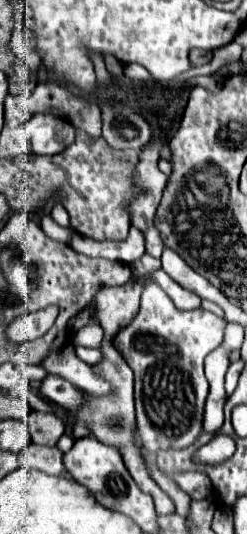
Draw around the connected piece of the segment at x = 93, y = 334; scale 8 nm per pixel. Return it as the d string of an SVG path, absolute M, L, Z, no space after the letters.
M91 320L87 326L75 332L73 344L85 346L85 348L99 348L103 344L103 328L95 320Z

